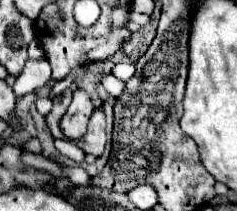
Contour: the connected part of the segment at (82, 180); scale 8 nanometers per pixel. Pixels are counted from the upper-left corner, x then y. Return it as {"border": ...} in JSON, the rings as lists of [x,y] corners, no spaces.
{"border":[[[73,166],[69,170],[63,172],[63,176],[67,174],[67,178],[71,182],[75,182],[75,186],[91,186],[91,176],[87,174],[87,170],[83,170],[81,166]]]}

